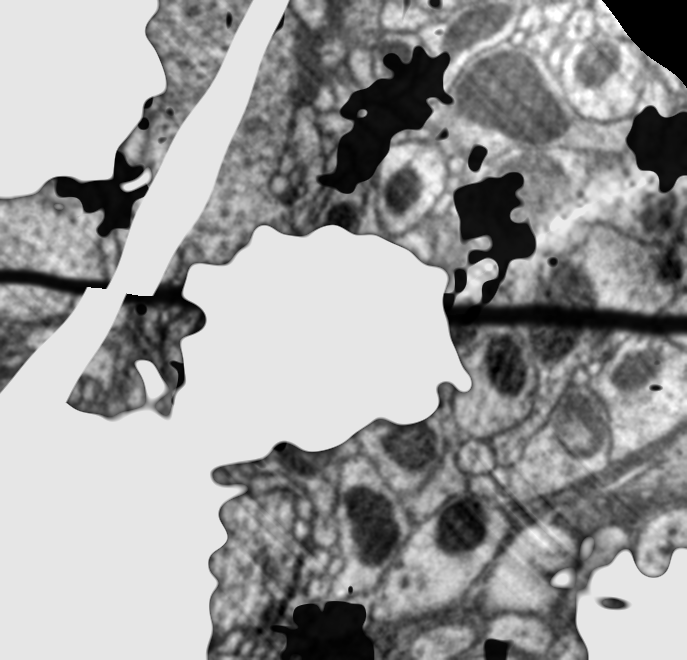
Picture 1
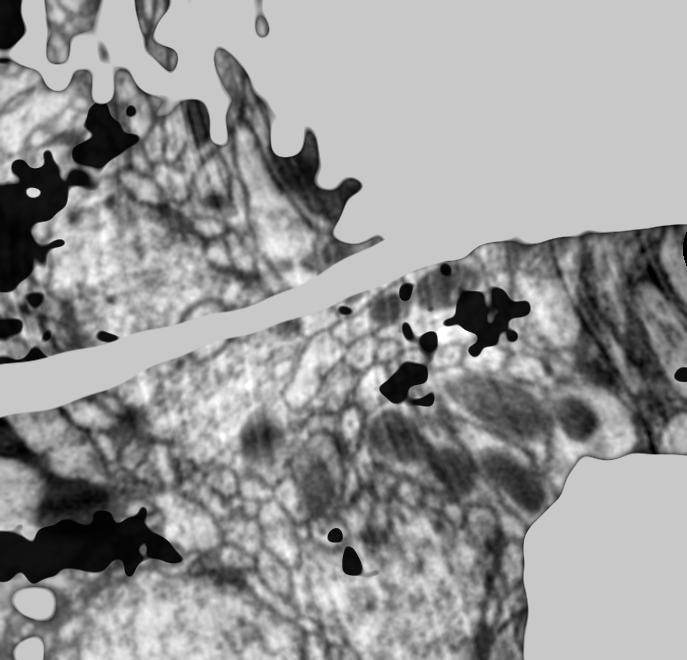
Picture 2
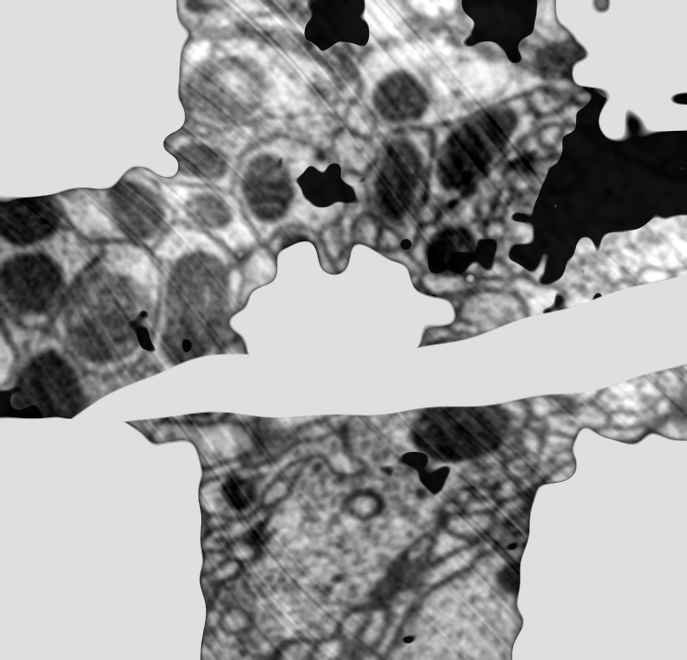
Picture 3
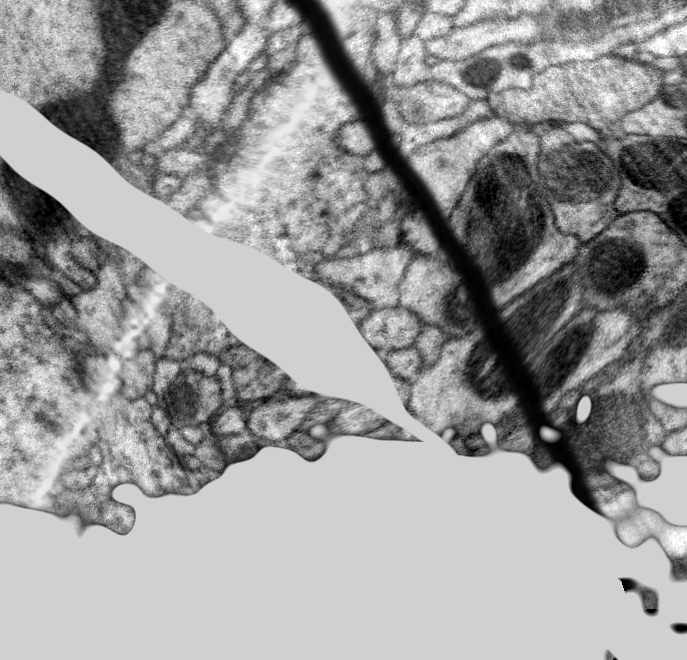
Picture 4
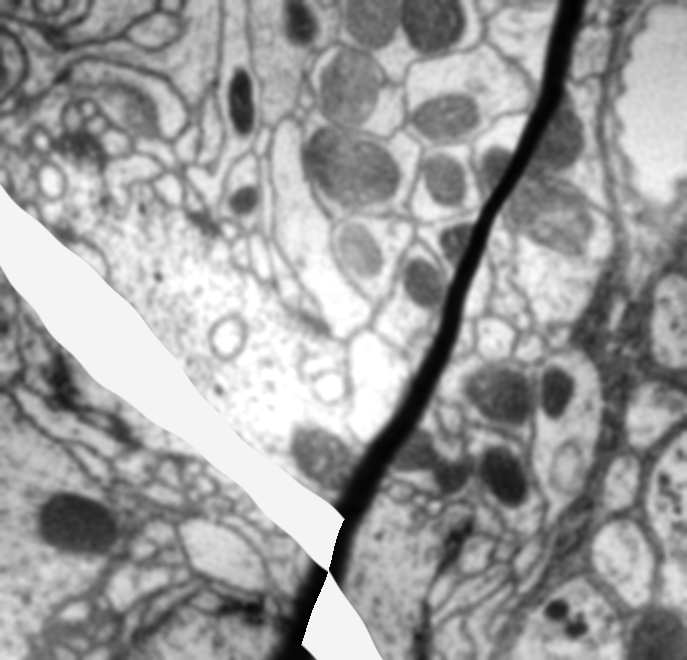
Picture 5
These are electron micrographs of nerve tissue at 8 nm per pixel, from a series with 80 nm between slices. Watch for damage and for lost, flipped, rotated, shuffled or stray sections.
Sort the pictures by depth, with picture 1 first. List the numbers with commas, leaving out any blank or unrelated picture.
1, 3, 5, 2, 4

